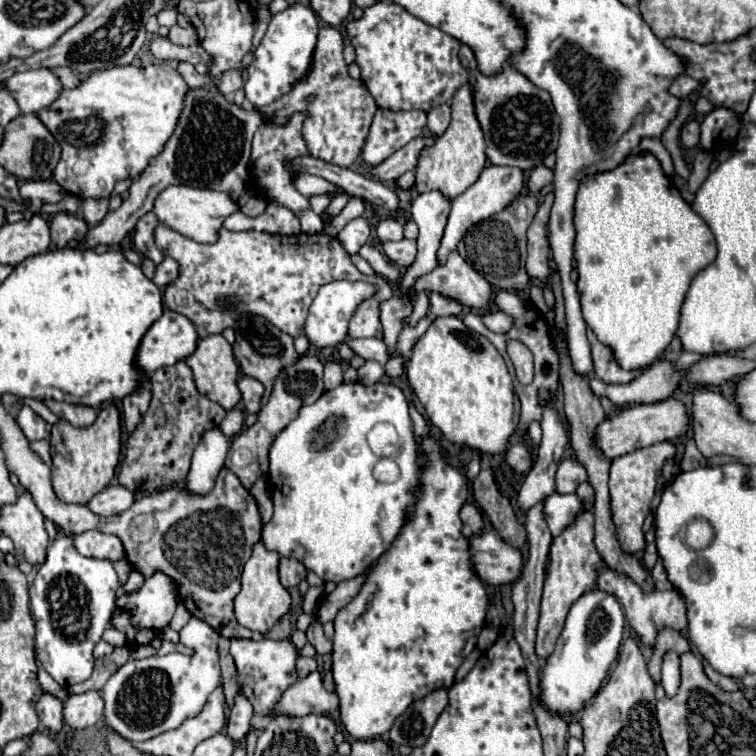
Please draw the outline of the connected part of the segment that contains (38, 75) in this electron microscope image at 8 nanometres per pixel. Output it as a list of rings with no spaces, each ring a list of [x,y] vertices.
[[[30,69],[8,77],[4,87],[16,99],[22,113],[36,113],[56,99],[62,85],[50,69]]]

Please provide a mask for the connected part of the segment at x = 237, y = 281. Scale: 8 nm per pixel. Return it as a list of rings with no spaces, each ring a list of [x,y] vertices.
[[[158,225],[154,241],[160,251],[180,263],[180,275],[164,291],[164,303],[168,309],[186,315],[198,329],[200,337],[222,333],[226,327],[234,327],[238,315],[262,315],[284,333],[296,337],[302,333],[308,307],[320,285],[334,279],[364,281],[376,287],[376,295],[366,299],[349,322],[348,337],[382,337],[382,325],[378,319],[378,303],[392,297],[392,289],[380,275],[362,275],[350,261],[336,237],[318,235],[270,235],[258,231],[234,233],[228,229],[218,231],[218,241],[212,245],[198,243],[170,227]]]

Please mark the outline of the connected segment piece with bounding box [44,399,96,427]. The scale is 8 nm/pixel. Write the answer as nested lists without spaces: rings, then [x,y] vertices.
[[[46,399],[44,405],[52,413],[56,413],[60,419],[68,419],[76,427],[84,427],[88,423],[94,423],[94,419],[96,419],[96,409],[94,407],[66,403],[66,401],[54,401],[54,399]]]

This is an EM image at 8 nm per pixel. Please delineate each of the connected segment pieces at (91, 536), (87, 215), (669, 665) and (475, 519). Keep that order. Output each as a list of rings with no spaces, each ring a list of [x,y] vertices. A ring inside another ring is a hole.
[[[84,531],[74,537],[74,547],[84,557],[94,559],[108,559],[108,561],[120,561],[126,559],[122,541],[116,535],[108,535],[102,531]]]
[[[84,199],[82,201],[82,217],[92,227],[100,223],[108,213],[108,199]]]
[[[668,651],[662,661],[662,685],[666,689],[666,695],[676,695],[680,687],[680,655],[674,651]]]
[[[470,503],[460,509],[460,519],[462,519],[462,535],[464,537],[472,537],[482,529],[482,515]]]

